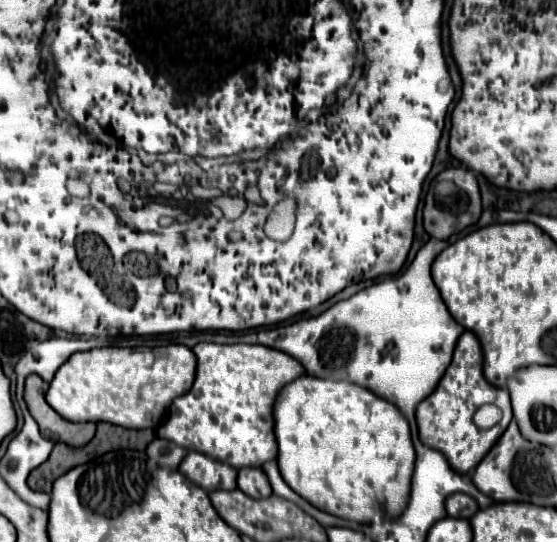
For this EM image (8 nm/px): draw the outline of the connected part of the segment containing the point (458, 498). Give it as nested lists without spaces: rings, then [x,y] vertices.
[[[452,494],[446,500],[446,510],[452,518],[472,518],[472,514],[478,512],[478,504],[468,494]]]

